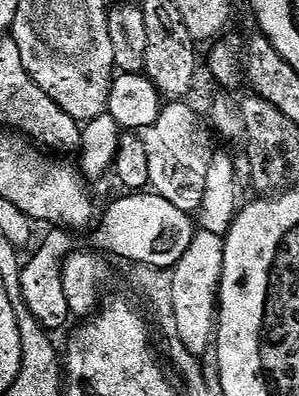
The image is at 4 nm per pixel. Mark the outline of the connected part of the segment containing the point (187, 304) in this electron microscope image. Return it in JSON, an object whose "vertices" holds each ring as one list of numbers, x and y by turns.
{"vertices":[[198,229,193,235,187,252,172,267,172,303,174,305,176,325,179,327,179,337,189,352,198,356,210,353,211,342,205,338,191,338,200,330,210,329,209,314,216,315,219,310,219,291,221,288,221,273,223,272,223,256,225,255,224,237,215,235,205,229]]}

